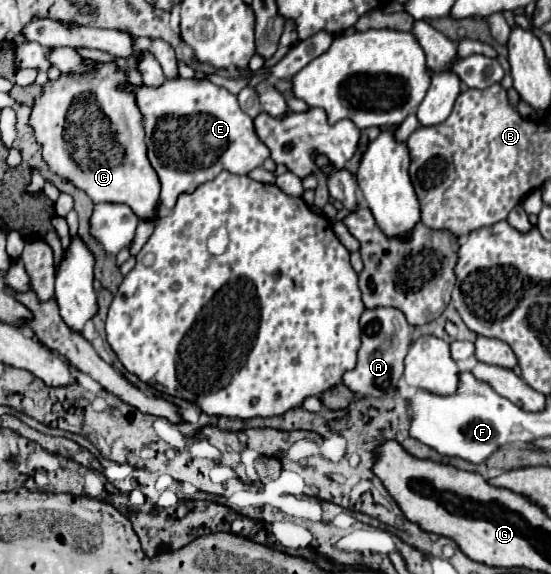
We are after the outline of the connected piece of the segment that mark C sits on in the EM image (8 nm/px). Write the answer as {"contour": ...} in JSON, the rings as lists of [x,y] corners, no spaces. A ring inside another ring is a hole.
{"contour":[[[88,61],[88,65],[96,65],[96,71],[90,75],[66,75],[58,81],[50,81],[44,87],[44,95],[32,105],[30,125],[36,131],[36,139],[42,145],[42,153],[46,163],[54,173],[72,181],[78,189],[86,191],[94,203],[124,203],[132,207],[132,213],[140,221],[158,221],[160,219],[160,181],[156,171],[152,169],[146,157],[144,143],[144,127],[142,115],[134,101],[132,93],[120,91],[118,85],[126,81],[126,75],[120,73],[114,63],[96,63]]]}

